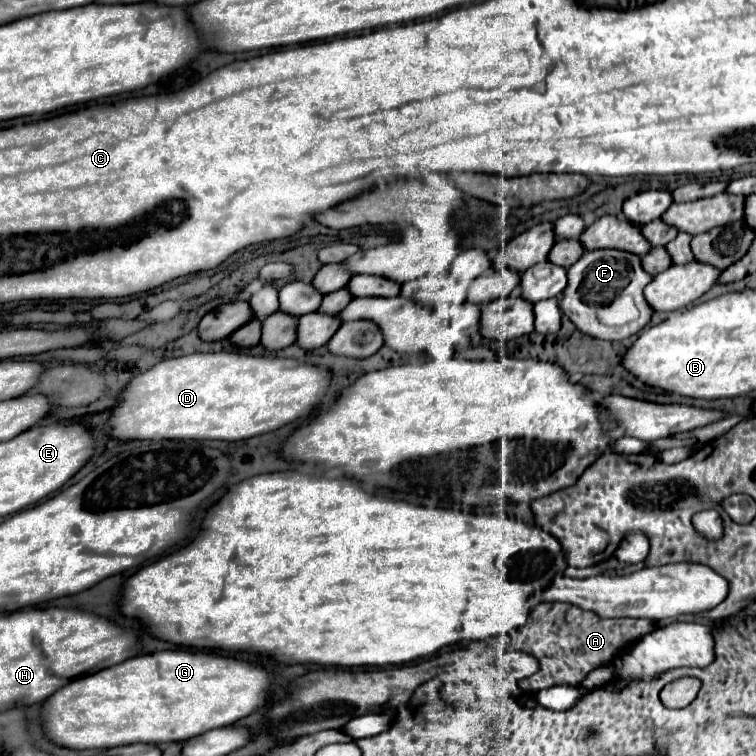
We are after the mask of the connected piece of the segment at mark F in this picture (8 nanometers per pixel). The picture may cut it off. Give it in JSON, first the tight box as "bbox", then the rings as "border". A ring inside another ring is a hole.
{"bbox":[558,250,654,340],"border":[[[590,250],[586,252],[572,268],[568,268],[568,288],[564,288],[564,298],[558,300],[562,312],[576,324],[576,328],[592,338],[600,338],[600,340],[626,340],[634,334],[638,334],[652,318],[654,310],[652,306],[646,302],[644,298],[644,288],[652,282],[652,274],[648,274],[642,268],[642,260],[632,254],[632,252],[624,252],[624,250]],[[622,294],[630,294],[634,296],[636,308],[640,310],[640,316],[624,326],[606,326],[600,322],[598,318],[598,308],[612,304],[618,296]]]}

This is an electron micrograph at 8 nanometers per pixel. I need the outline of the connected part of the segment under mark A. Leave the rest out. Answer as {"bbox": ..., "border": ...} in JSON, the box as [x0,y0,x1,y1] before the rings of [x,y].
{"bbox":[510,602,656,692],"border":[[[566,602],[538,604],[532,616],[536,620],[524,628],[514,630],[510,642],[510,648],[532,654],[540,664],[540,672],[520,680],[520,688],[528,692],[536,692],[540,688],[550,688],[558,684],[574,686],[582,678],[586,678],[592,670],[610,664],[612,656],[616,656],[628,644],[650,634],[656,628],[652,620],[624,620],[624,618],[604,620],[594,612],[584,612],[582,608],[576,608],[574,604],[566,604]]]}

